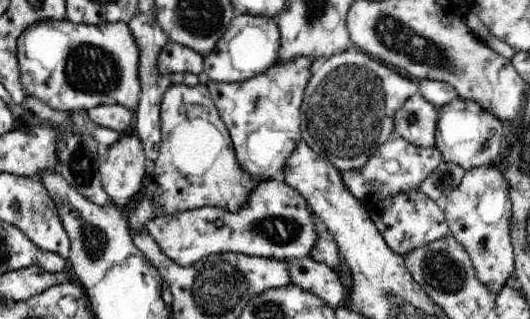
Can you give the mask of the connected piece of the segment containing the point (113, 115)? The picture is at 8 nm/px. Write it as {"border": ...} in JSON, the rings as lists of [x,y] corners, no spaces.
{"border":[[[97,104],[97,106],[83,111],[95,124],[114,131],[126,132],[133,127],[132,109],[122,104]]]}

